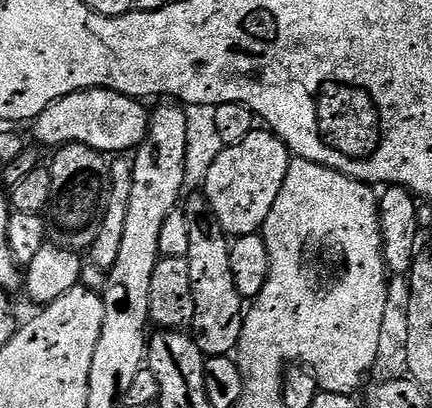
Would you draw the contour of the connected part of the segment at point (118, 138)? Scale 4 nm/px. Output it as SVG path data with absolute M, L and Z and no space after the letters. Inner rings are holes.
M92 87L89 91L76 91L55 100L32 120L31 127L34 137L50 149L78 143L102 153L129 153L140 147L149 132L150 112L145 111L145 107L142 100L121 95L118 91L108 91L105 87Z

